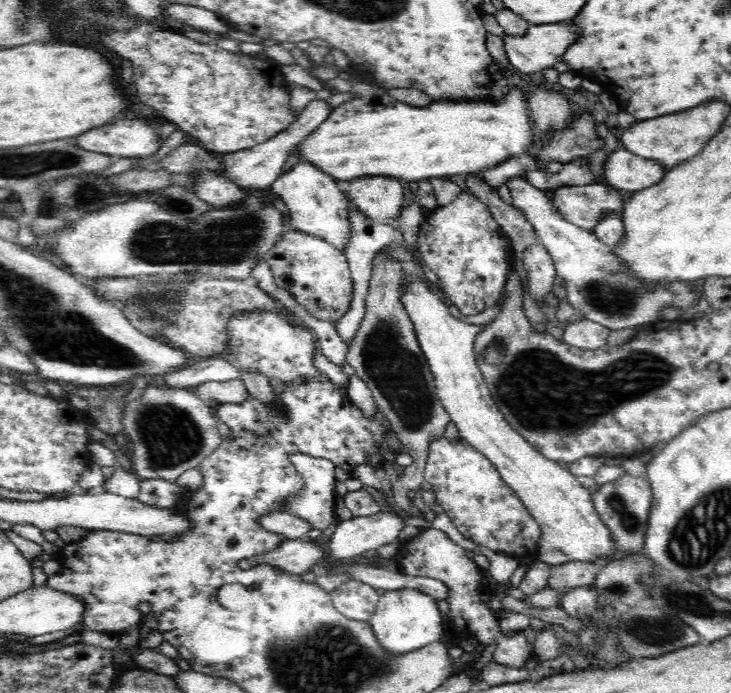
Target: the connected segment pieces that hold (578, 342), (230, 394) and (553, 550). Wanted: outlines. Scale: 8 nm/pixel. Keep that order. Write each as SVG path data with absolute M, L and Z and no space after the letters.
M584 319L573 324L566 324L562 340L575 348L595 350L608 344L610 330L590 320Z
M241 379L226 380L226 382L204 382L192 388L202 401L215 400L218 403L240 404L248 400L249 392Z
M416 276L410 281L408 288L402 292L402 305L414 324L417 341L435 380L438 398L451 417L451 421L458 427L460 438L486 456L488 462L492 463L493 468L500 473L506 486L518 495L519 502L524 503L528 512L536 519L538 527L542 529L540 544L538 544L538 560L552 566L581 561L598 564L601 567L620 558L621 552L616 550L616 541L610 535L610 529L606 528L606 524L600 519L600 514L595 511L593 494L588 487L584 487L576 475L560 467L557 461L547 459L521 434L512 429L491 397L483 374L477 366L474 351L476 336L486 329L487 324L476 326L476 324L466 324L454 318L440 296Z

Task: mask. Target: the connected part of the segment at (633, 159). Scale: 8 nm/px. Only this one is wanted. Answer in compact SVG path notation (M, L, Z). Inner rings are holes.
M624 148L610 153L603 169L610 187L627 191L641 191L656 184L668 170L656 160L636 156Z

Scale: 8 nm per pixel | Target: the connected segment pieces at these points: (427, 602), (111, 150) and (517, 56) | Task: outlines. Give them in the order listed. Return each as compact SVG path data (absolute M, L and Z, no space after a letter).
M400 588L386 591L380 596L377 608L368 622L377 641L386 652L404 654L440 640L440 637L446 632L442 615L433 596L416 588Z
M120 120L74 138L74 144L82 150L115 158L144 158L161 147L158 143L157 127L156 123L146 120Z
M560 21L550 24L530 25L524 34L503 36L504 50L508 62L518 72L525 74L539 73L545 68L553 67L562 60L566 49L573 44L579 35L579 28L571 21Z

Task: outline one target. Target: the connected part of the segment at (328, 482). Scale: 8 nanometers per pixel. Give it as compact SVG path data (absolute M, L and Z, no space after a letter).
M294 453L289 456L289 459L295 466L296 472L302 476L304 484L298 494L295 494L295 497L283 502L281 510L308 521L311 528L321 531L326 530L337 519L334 512L334 503L340 492L335 488L339 475L335 472L334 463L328 459L314 457L304 453Z

